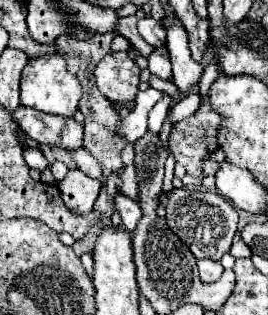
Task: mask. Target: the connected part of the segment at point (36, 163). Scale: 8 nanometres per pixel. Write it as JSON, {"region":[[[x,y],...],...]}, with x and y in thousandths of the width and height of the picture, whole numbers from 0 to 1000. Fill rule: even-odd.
{"region":[[[101,467],[90,473],[86,495],[93,517],[101,517],[116,537],[160,543],[160,537],[183,524],[172,498],[146,473]]]}

